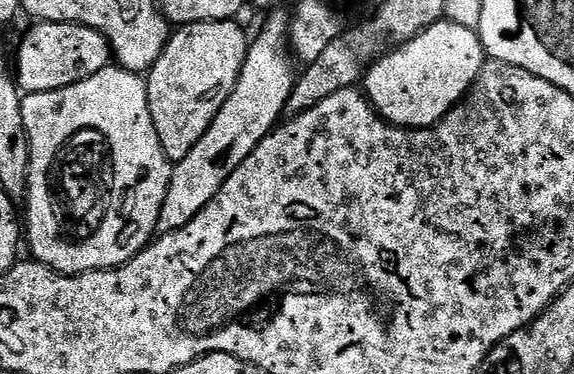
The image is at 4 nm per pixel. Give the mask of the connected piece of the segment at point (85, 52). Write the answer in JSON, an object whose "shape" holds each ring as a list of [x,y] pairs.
{"shape":[[[44,20],[33,25],[26,32],[22,40],[22,76],[20,72],[20,84],[27,93],[51,92],[72,86],[84,78],[92,78],[92,74],[100,74],[112,60],[110,41],[97,32],[95,28],[89,28],[83,24],[66,24],[65,22],[52,22]]]}

